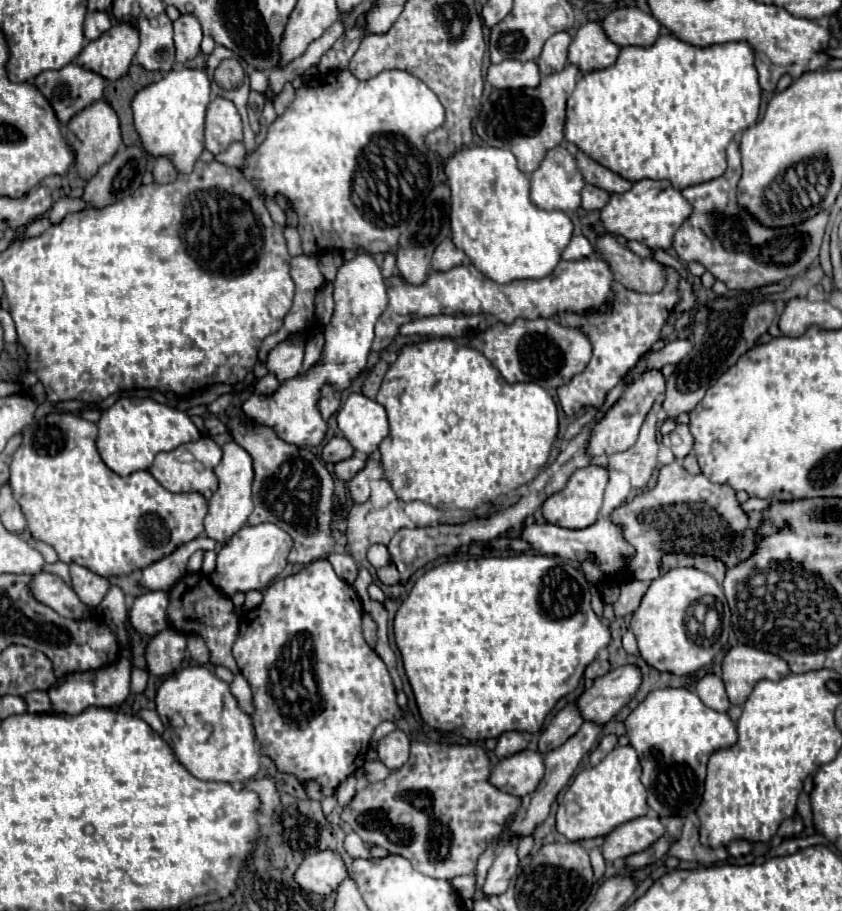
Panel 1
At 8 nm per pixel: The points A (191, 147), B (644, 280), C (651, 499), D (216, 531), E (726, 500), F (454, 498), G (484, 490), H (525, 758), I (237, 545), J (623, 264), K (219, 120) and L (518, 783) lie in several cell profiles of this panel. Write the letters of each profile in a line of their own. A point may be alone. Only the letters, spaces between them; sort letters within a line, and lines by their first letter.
A
B J
C E
D
F G
H L
I
K

